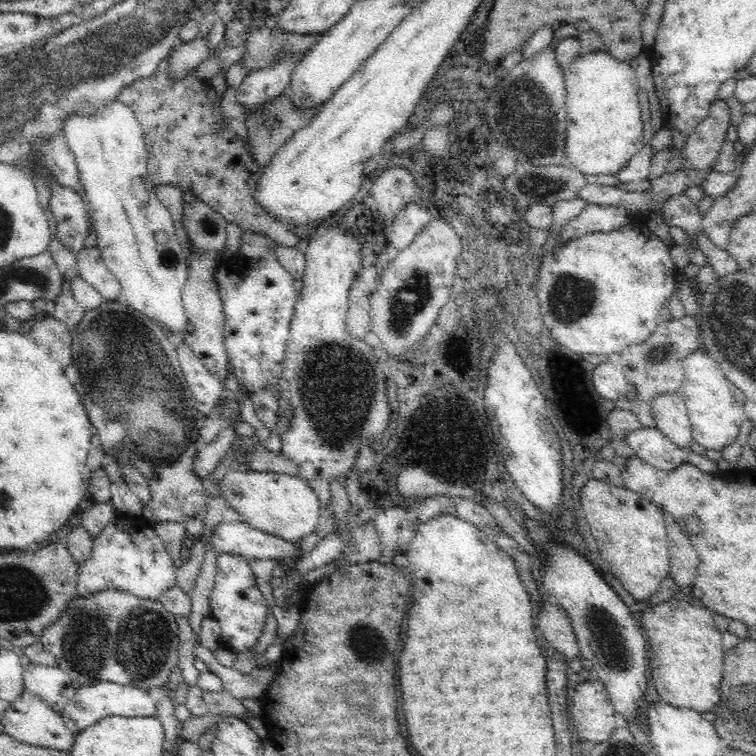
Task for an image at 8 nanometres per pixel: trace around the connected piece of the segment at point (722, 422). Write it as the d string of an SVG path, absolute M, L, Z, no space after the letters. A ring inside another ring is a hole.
M706 351L691 352L683 363L685 377L678 391L687 408L693 442L706 450L722 451L737 440L740 425L746 418L744 407L732 393L733 384Z

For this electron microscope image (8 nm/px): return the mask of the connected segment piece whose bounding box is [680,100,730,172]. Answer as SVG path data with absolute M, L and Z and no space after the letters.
M716 100L708 116L690 132L680 154L688 165L700 172L718 160L726 132L730 128L730 108L722 100Z

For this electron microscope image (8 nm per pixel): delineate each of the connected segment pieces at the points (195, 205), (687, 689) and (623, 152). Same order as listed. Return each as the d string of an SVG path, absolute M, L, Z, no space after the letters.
M186 202L183 226L192 246L211 253L221 252L226 244L227 220L205 202Z
M676 594L660 605L648 606L640 616L648 638L650 670L652 680L658 688L660 699L676 708L692 708L696 712L710 712L716 702L720 702L720 684L726 650L722 646L722 634L714 623L714 613L697 598Z
M605 49L584 53L563 71L566 89L565 155L569 165L584 174L616 174L642 148L642 119L638 101L639 85L628 62L614 58Z

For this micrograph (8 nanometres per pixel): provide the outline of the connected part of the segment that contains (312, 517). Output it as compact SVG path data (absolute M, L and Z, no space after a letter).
M235 467L224 476L220 486L226 504L240 514L239 522L255 530L298 544L317 527L320 512L318 497L308 482L297 476L252 470L240 472Z

